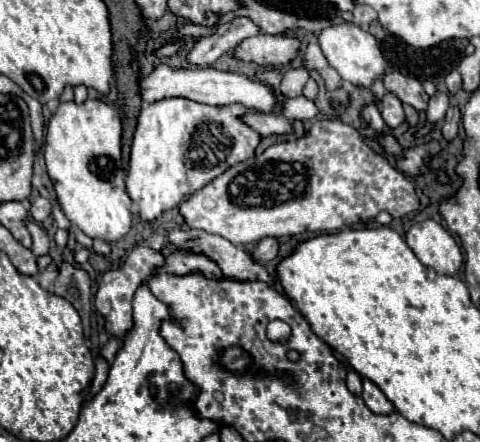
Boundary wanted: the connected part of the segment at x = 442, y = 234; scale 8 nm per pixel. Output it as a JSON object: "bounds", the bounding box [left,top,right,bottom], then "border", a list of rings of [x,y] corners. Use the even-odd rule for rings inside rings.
{"bounds":[407,220,463,276],"border":[[[435,220],[415,224],[407,232],[407,244],[415,256],[437,274],[455,276],[463,264],[463,254],[453,236]]]}

